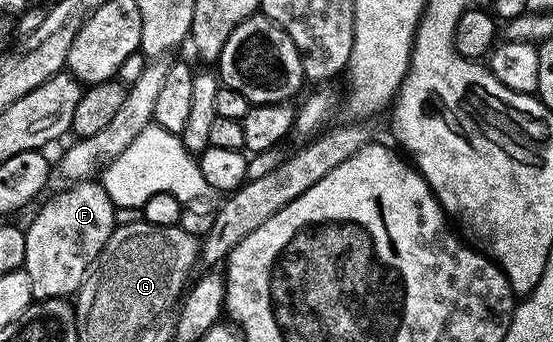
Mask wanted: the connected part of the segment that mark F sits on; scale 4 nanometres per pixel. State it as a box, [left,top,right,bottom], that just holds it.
[22,180,117,301]

